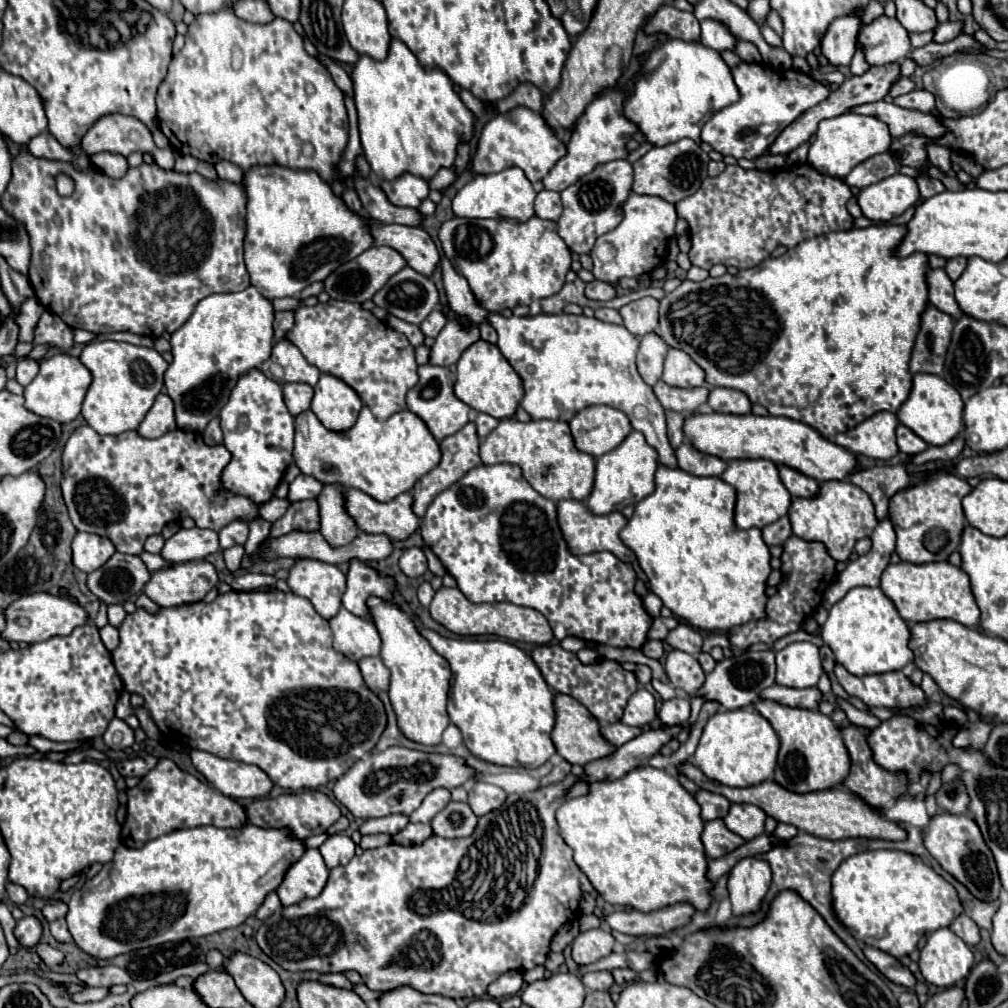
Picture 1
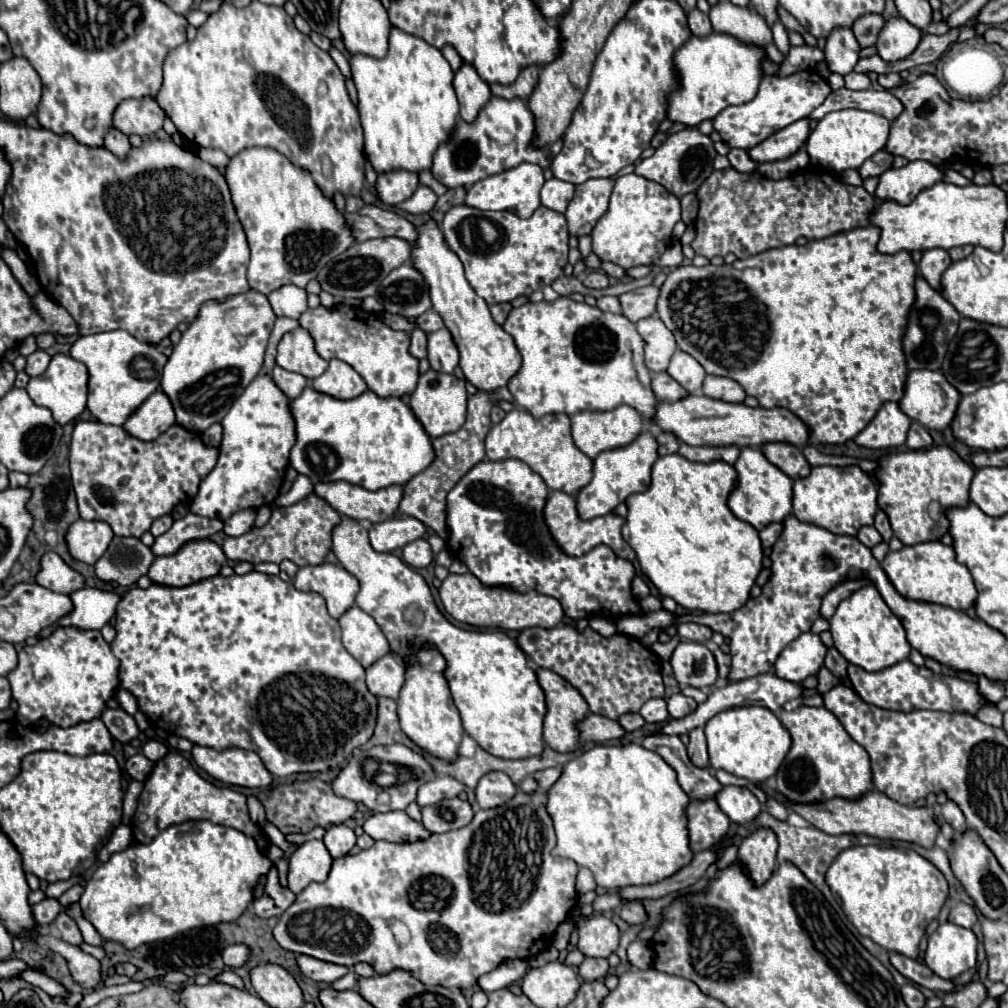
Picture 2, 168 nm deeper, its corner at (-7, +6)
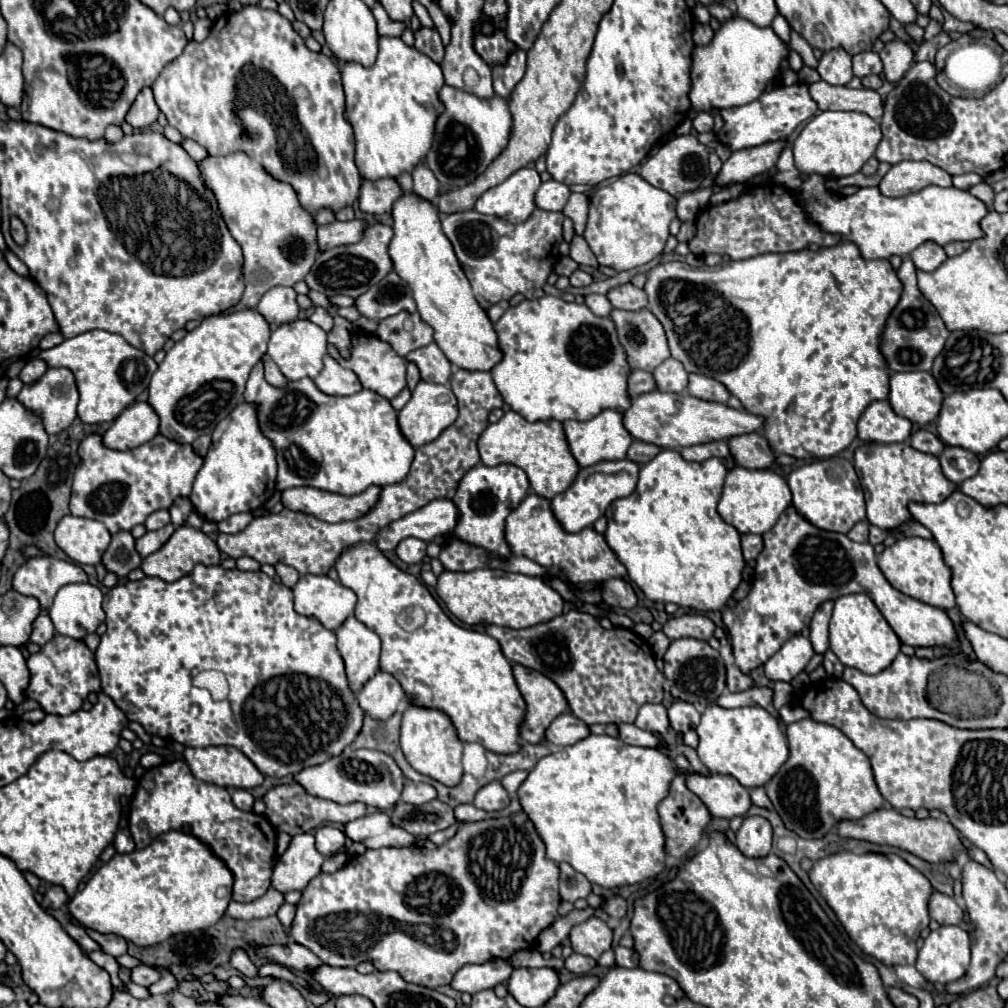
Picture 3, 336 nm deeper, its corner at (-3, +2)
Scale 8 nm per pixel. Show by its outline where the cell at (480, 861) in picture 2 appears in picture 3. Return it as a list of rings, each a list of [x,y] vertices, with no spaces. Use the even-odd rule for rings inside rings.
[[[519,811],[519,813],[515,813],[511,817],[503,817],[503,819],[485,819],[479,823],[465,823],[459,827],[459,831],[453,839],[445,841],[437,849],[425,849],[425,847],[417,847],[417,845],[399,847],[399,849],[397,847],[367,849],[363,855],[353,857],[345,867],[341,867],[335,873],[319,873],[319,877],[313,877],[309,881],[309,885],[303,889],[303,897],[297,903],[297,915],[295,915],[293,927],[289,929],[289,937],[293,941],[309,947],[323,963],[327,963],[331,967],[355,967],[363,961],[371,961],[379,971],[395,971],[407,983],[435,989],[439,985],[449,985],[453,975],[467,963],[485,963],[495,957],[509,959],[515,951],[533,947],[537,935],[555,921],[559,903],[561,903],[559,867],[557,867],[557,863],[553,863],[545,857],[545,845],[539,839],[533,823],[529,821],[529,817],[523,811]]]

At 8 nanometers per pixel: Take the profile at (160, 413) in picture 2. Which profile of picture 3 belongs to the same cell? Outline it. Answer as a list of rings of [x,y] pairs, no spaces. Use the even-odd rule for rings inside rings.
[[[145,401],[129,405],[101,435],[103,445],[117,451],[127,451],[151,441],[157,435],[159,417]]]

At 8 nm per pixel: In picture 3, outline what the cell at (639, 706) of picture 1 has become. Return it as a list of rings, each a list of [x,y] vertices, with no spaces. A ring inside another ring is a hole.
[[[647,703],[639,709],[639,715],[635,719],[635,725],[639,729],[645,729],[655,735],[663,735],[669,729],[669,719],[667,719],[667,709],[663,705],[653,705]]]

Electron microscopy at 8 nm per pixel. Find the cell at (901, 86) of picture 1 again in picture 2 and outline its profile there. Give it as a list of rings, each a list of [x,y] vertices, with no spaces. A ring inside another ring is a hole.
[[[887,73],[887,75],[879,75],[877,83],[883,89],[895,89],[895,87],[901,87],[903,85],[903,79],[901,79],[899,73]]]

